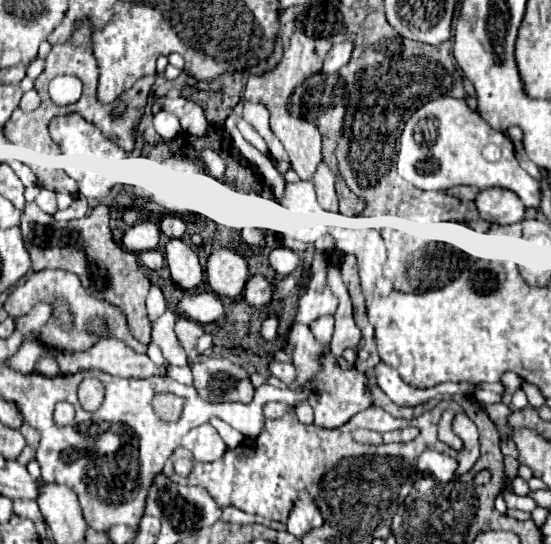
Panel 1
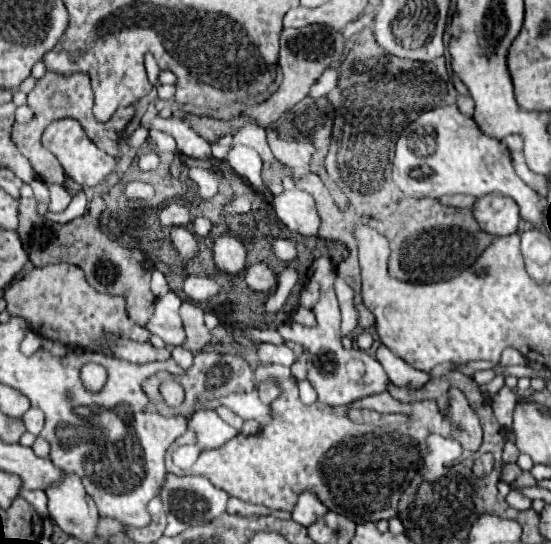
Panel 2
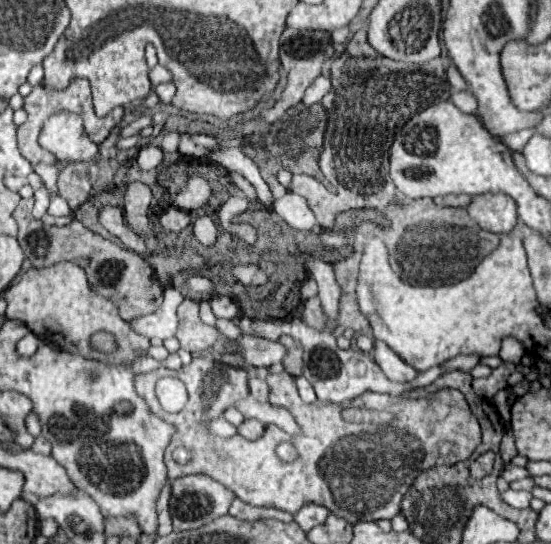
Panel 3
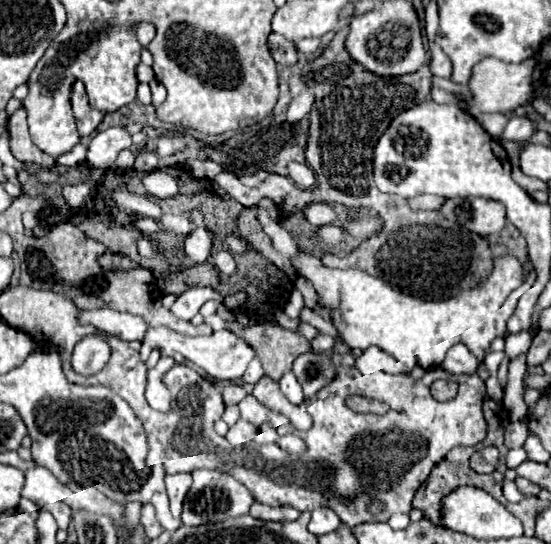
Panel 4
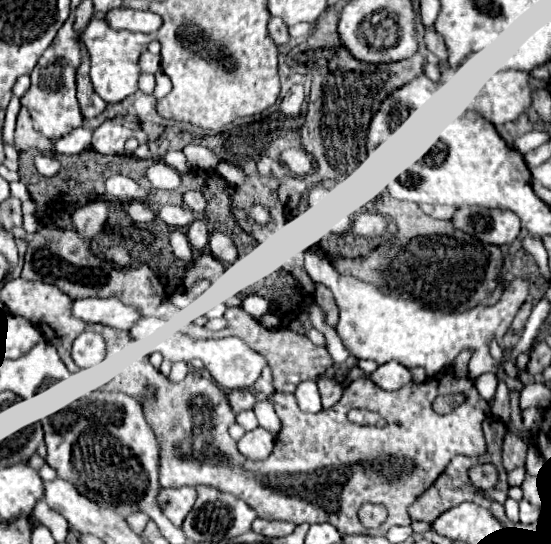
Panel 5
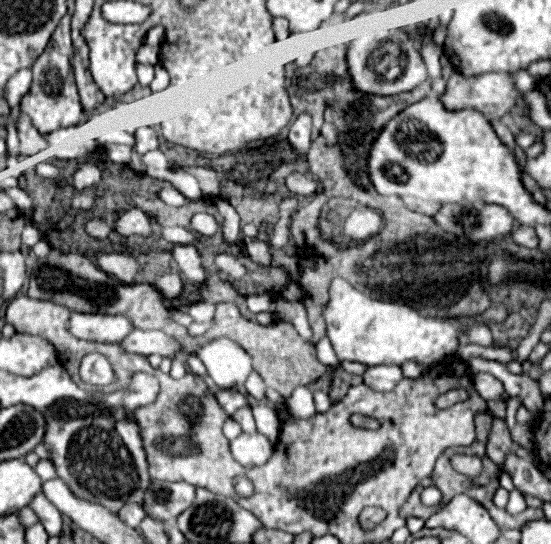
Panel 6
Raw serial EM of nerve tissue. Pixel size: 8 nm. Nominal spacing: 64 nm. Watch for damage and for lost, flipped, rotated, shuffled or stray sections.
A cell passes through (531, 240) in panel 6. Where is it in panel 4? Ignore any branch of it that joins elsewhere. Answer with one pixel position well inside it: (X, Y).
(522, 318)

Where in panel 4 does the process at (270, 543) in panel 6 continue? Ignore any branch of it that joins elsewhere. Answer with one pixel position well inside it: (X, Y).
(267, 514)

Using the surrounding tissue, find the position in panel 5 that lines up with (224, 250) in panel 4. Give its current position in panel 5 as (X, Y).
(226, 237)

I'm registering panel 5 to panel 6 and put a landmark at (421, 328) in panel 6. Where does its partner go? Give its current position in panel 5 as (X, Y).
(426, 328)

